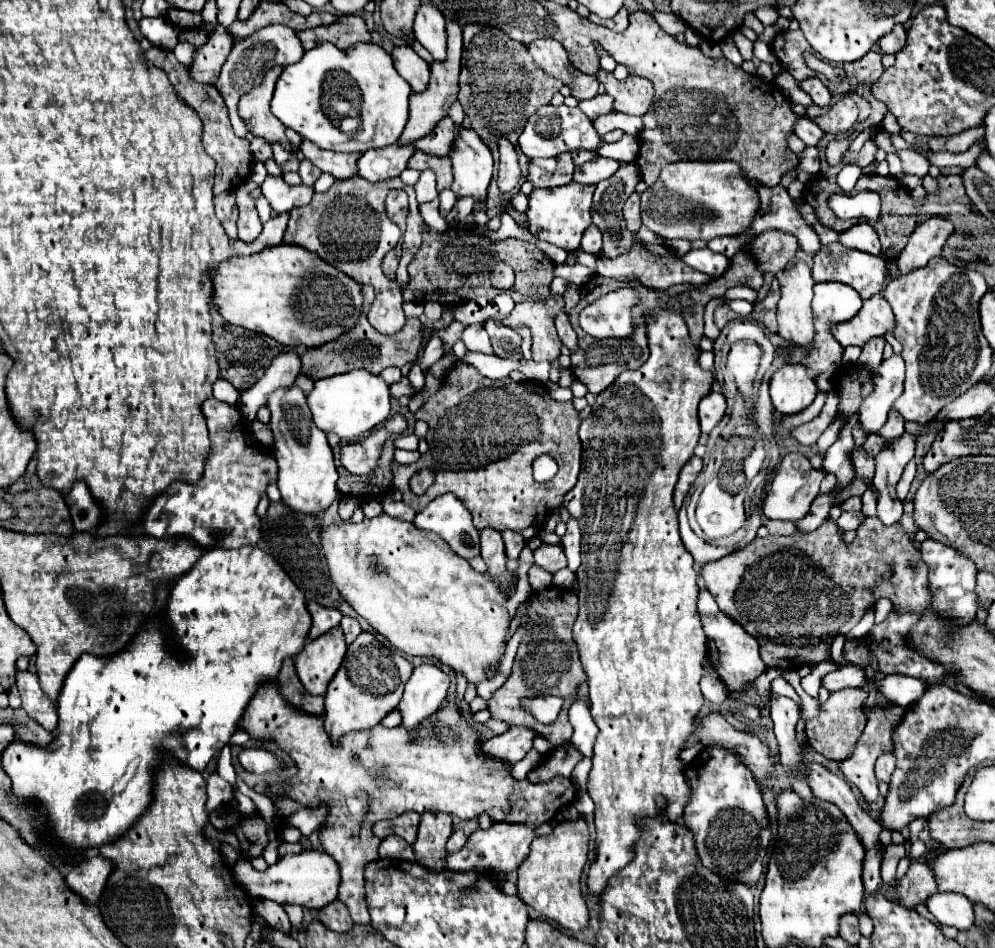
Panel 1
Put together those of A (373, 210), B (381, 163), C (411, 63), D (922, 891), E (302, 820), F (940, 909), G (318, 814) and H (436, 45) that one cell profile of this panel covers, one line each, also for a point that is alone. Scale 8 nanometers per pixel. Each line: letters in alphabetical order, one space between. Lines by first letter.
A
B
C
D
E G
F
H

